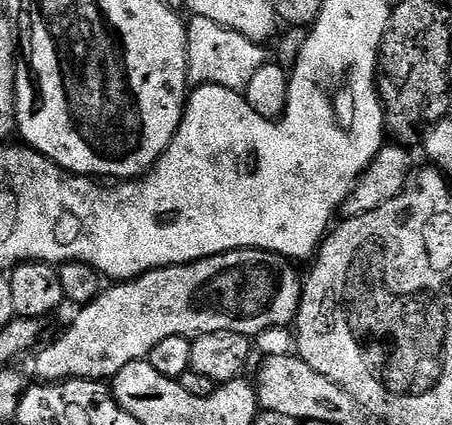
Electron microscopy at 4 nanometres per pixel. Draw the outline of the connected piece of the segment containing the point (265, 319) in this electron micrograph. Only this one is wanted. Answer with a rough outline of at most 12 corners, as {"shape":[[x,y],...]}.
{"shape":[[236,248],[106,287],[33,360],[108,381],[163,338],[287,328],[302,273]]}

